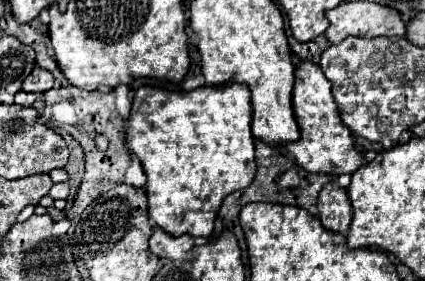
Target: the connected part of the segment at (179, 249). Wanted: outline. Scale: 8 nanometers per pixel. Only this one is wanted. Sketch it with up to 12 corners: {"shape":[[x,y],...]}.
{"shape":[[154,227],[150,251],[170,261],[194,261],[194,237]]}

